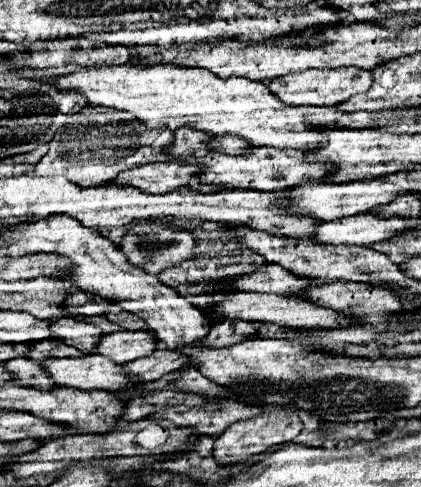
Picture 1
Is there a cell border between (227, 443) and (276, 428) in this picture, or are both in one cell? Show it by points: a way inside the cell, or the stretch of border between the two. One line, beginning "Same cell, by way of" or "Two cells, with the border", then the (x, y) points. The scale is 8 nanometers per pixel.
Same cell, by way of (245, 430)

